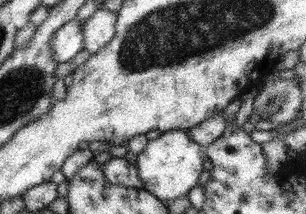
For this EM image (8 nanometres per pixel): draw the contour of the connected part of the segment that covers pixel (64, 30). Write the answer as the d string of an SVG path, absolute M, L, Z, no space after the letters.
M74 19L60 27L50 39L50 48L54 53L53 59L59 64L75 57L83 50L82 23Z

